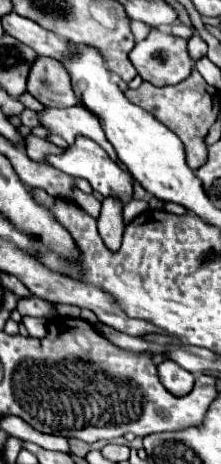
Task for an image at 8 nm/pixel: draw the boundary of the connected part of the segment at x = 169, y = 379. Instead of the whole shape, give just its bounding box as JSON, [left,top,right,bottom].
[159,361,195,397]

